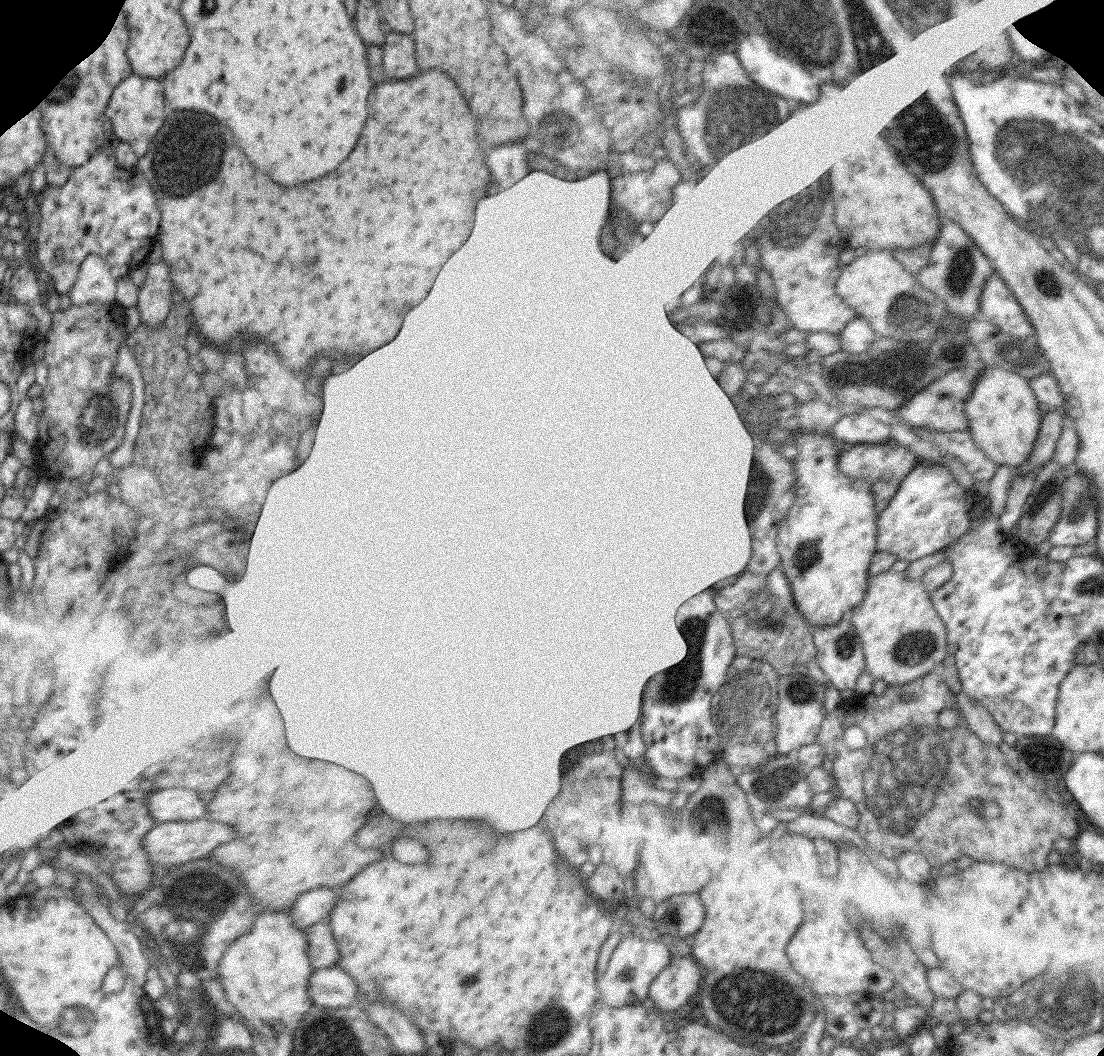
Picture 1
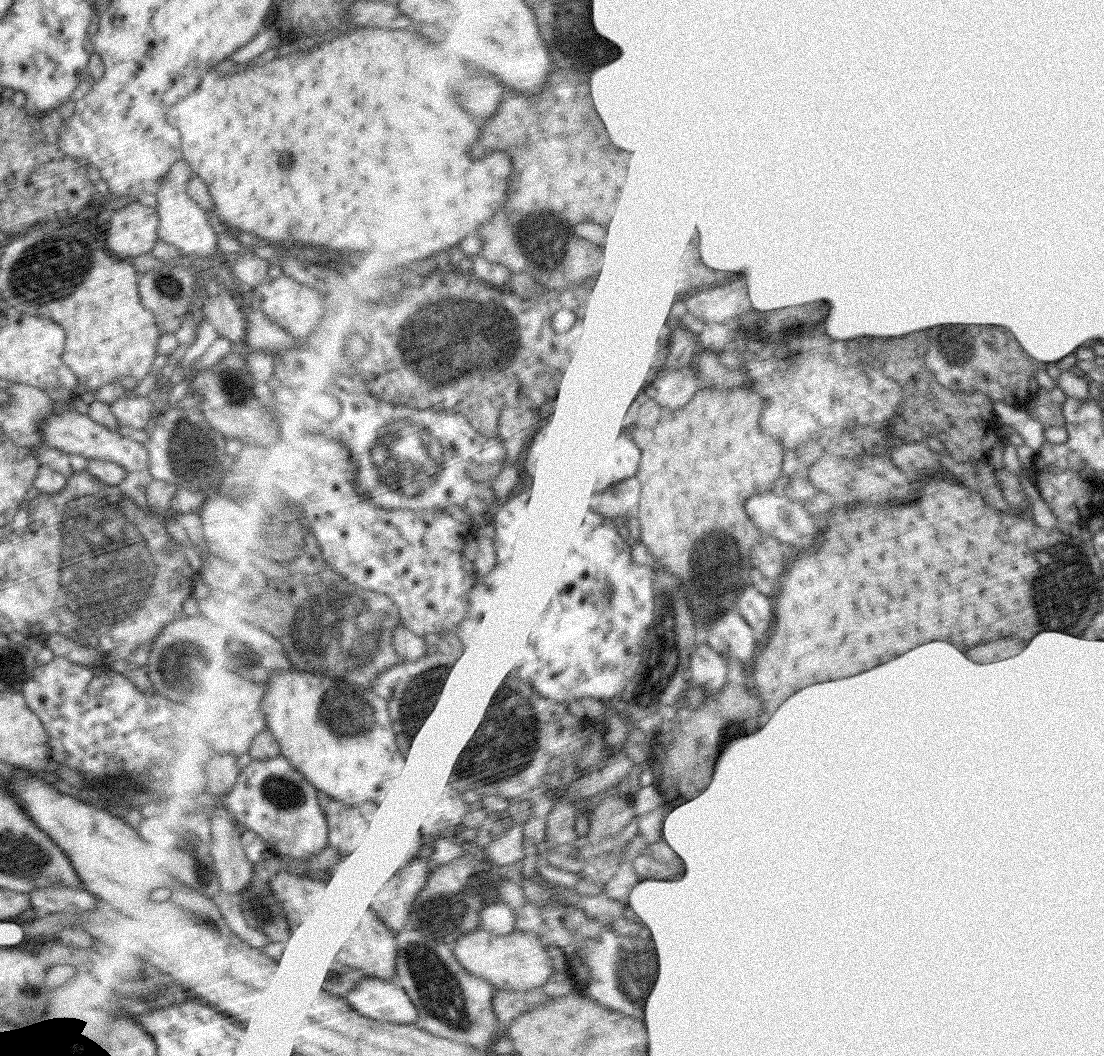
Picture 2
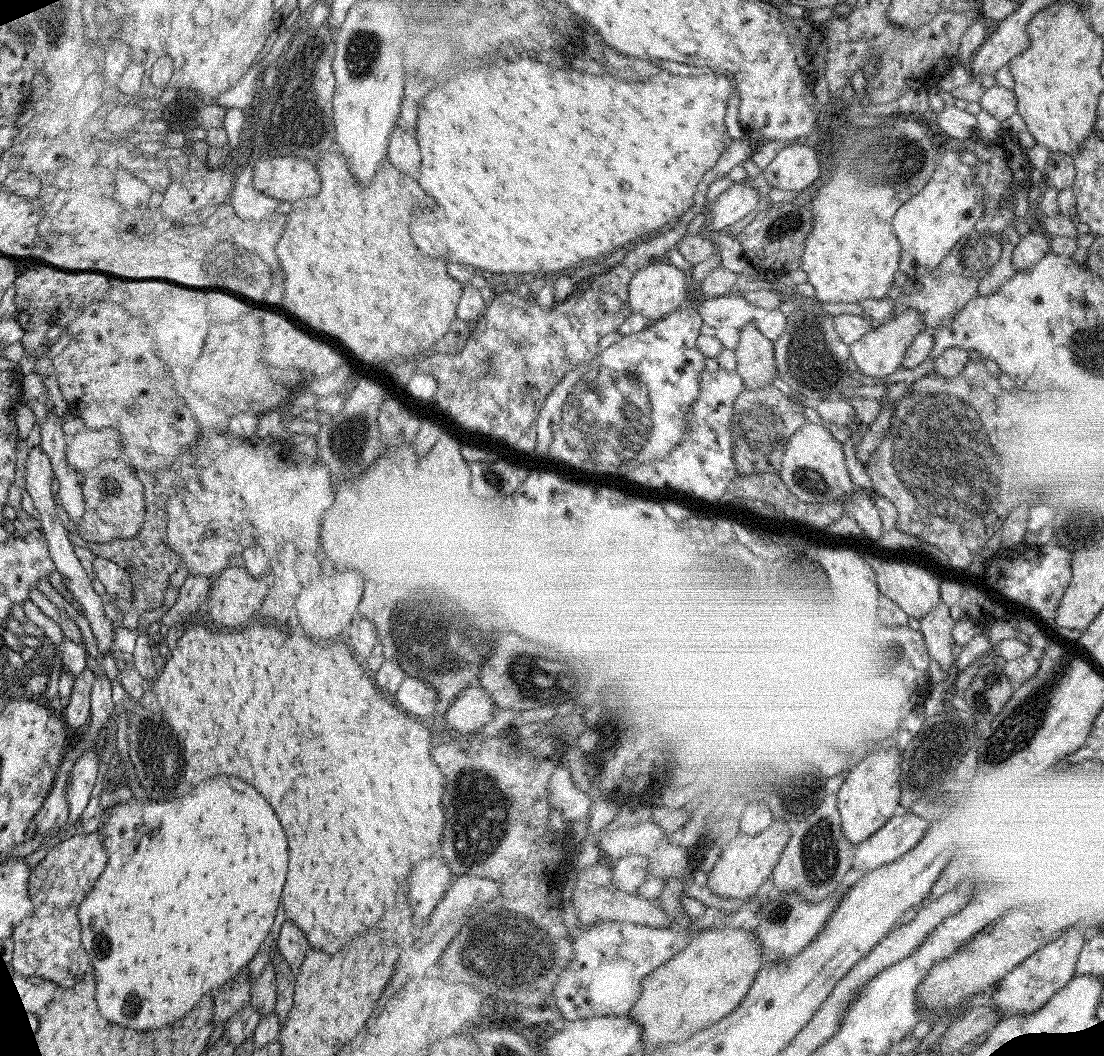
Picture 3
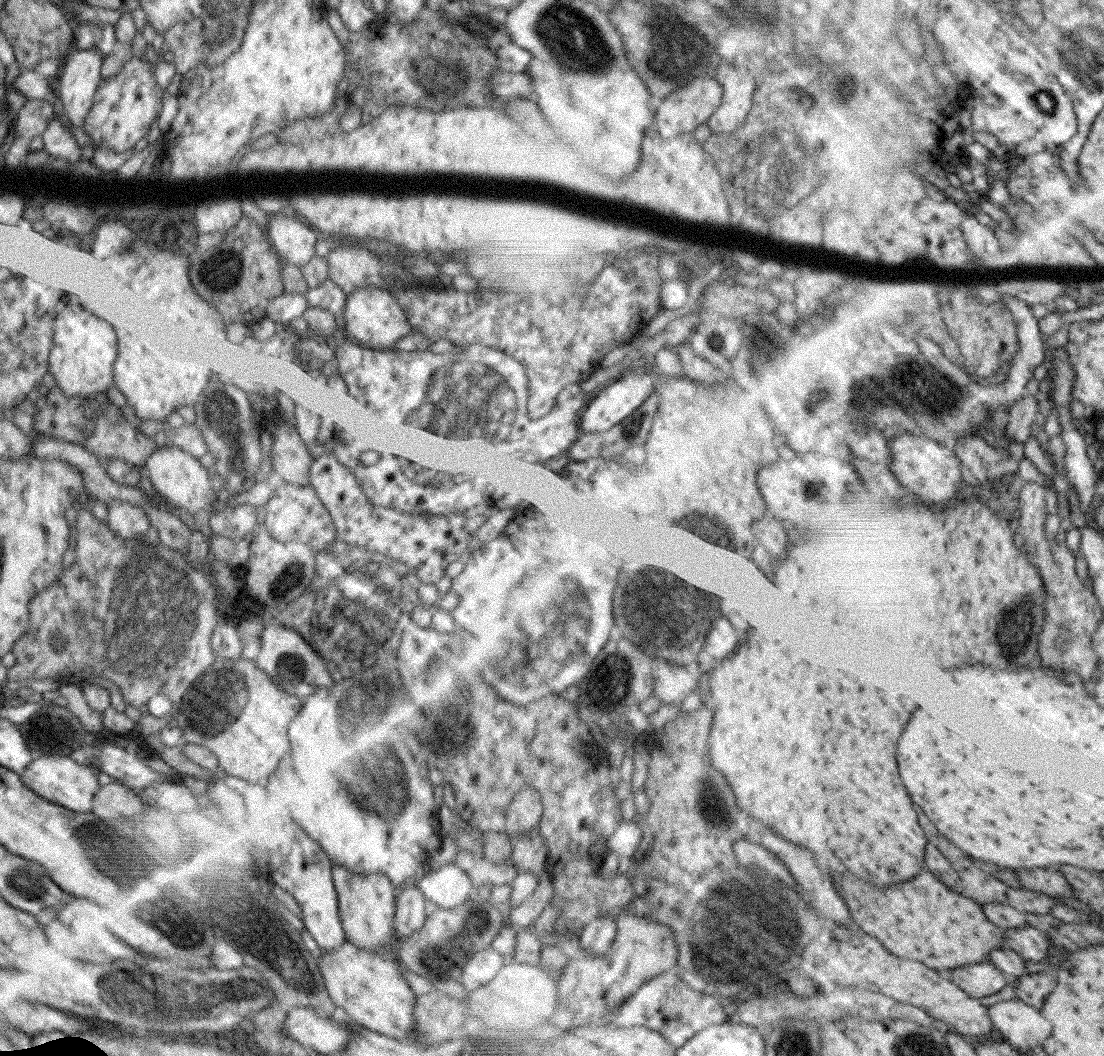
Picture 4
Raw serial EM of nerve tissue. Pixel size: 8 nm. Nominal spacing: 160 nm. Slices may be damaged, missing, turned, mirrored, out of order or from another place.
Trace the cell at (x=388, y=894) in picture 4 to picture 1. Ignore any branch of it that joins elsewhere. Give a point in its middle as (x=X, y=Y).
(x=889, y=465)

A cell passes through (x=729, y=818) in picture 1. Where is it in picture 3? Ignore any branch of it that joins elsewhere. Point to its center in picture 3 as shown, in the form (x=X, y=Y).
(x=756, y=364)

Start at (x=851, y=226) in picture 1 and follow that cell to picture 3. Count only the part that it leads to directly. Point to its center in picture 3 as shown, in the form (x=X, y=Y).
(x=707, y=981)

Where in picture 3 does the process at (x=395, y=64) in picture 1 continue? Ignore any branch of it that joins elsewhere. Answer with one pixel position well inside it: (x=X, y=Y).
(x=292, y=945)

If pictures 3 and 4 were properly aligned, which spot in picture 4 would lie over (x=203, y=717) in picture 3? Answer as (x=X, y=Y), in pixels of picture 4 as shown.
(x=971, y=581)

